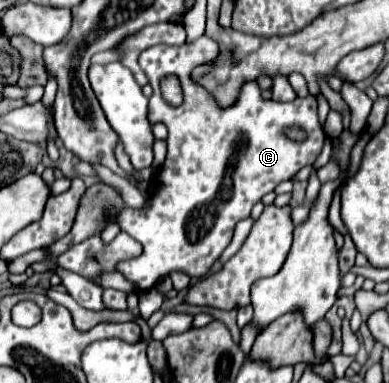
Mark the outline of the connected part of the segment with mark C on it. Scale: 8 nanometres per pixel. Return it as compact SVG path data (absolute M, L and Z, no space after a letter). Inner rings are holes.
M205 35L191 45L181 45L181 47L153 45L139 55L139 65L145 71L149 85L153 87L153 95L149 99L149 119L151 123L163 121L169 129L167 159L161 165L159 177L155 177L155 181L161 183L163 187L153 195L149 207L143 207L143 209L125 207L121 217L115 219L121 225L121 231L129 233L139 243L143 243L143 253L139 257L117 265L117 271L123 273L129 281L137 283L139 289L143 291L155 287L159 279L175 271L183 271L189 277L207 275L211 265L221 257L225 247L231 243L235 225L241 219L247 219L253 205L263 195L271 193L277 183L291 179L301 167L315 163L325 143L325 133L321 129L319 117L315 115L317 109L287 109L289 103L263 99L257 81L243 83L239 89L239 97L233 105L219 107L215 95L209 93L203 85L197 85L197 81L193 81L189 75L195 67L207 65L209 61L213 63L217 57L219 57L219 45ZM169 73L175 73L183 87L185 99L179 107L167 105L159 91L159 79ZM293 127L299 127L305 133L303 141L291 141L285 135L285 131Z

